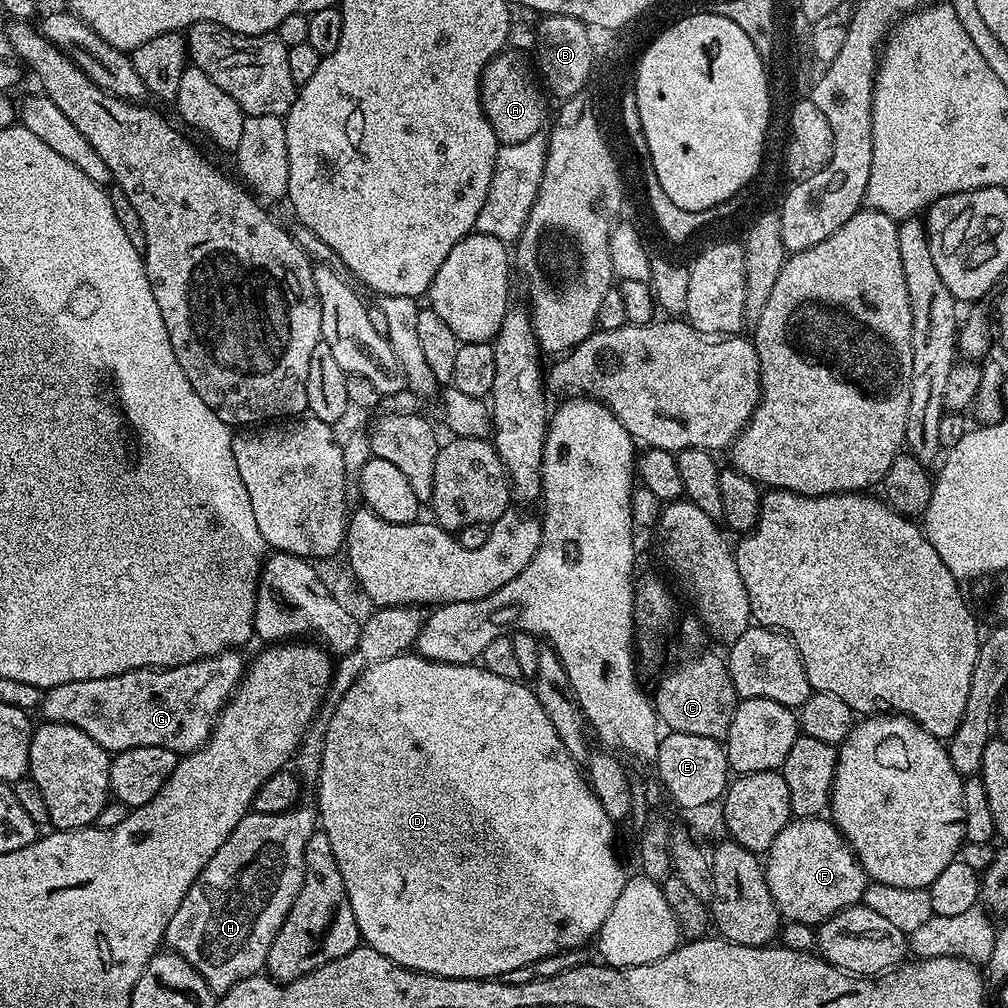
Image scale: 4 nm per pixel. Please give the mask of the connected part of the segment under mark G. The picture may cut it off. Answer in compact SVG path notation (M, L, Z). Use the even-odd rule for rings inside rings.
M229 650L173 668L135 668L121 676L66 682L43 693L38 712L49 724L78 726L109 754L138 746L162 746L177 754L197 752L244 677L246 660L240 655Z

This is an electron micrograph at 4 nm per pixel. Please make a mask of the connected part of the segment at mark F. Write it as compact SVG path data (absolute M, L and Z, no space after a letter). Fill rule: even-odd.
M802 816L788 821L788 825L778 830L778 838L770 842L762 860L766 886L772 895L772 901L785 921L793 920L803 924L819 926L847 908L853 908L864 898L866 877L860 859L852 852L843 834L837 830L831 819L820 816Z

